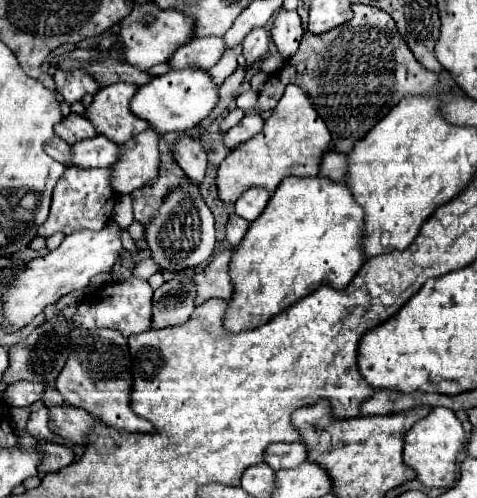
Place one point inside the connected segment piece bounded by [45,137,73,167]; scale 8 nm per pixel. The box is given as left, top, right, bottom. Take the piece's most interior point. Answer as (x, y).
(59, 149)

